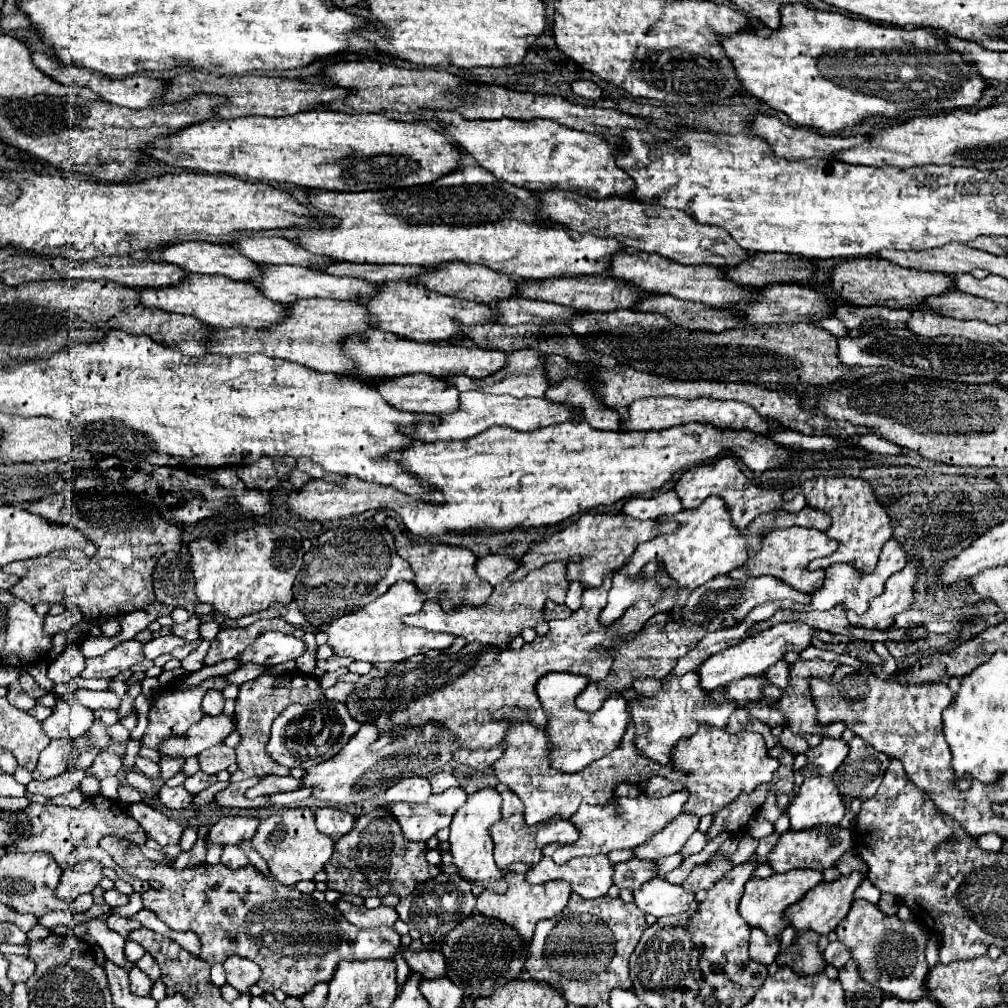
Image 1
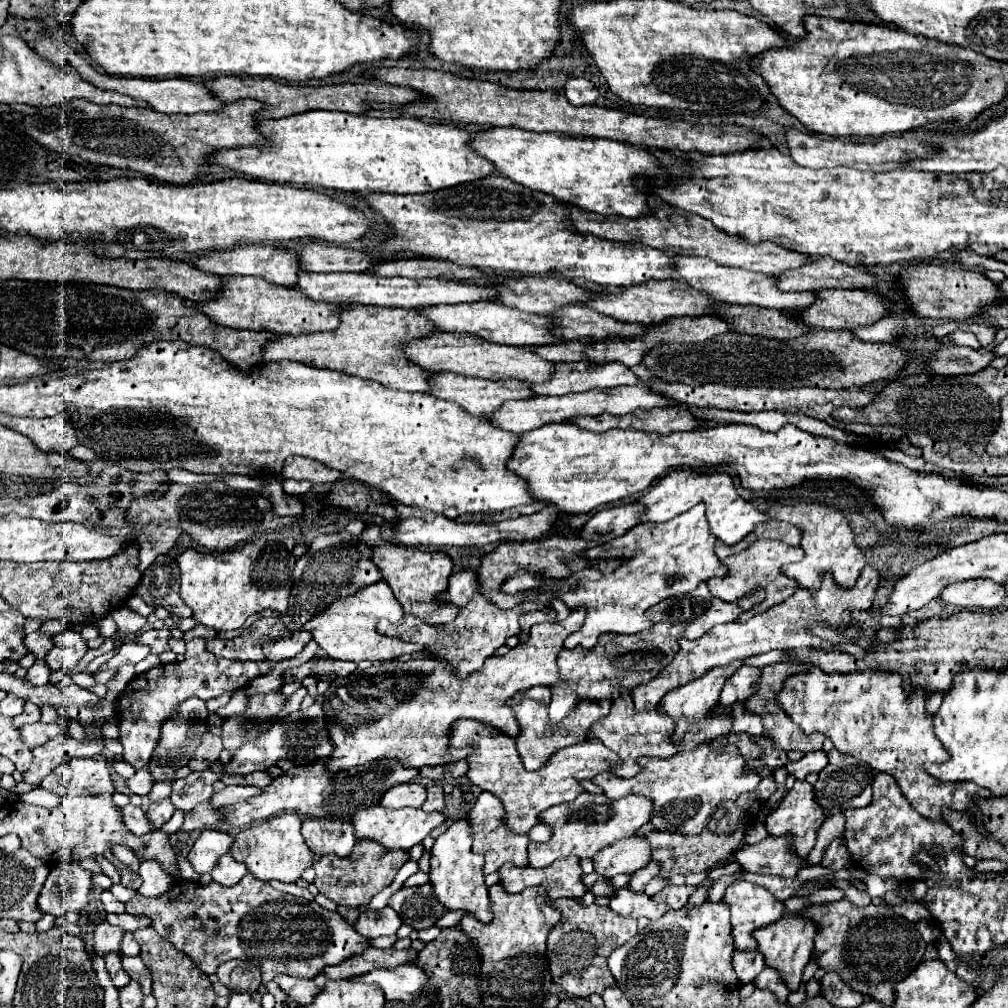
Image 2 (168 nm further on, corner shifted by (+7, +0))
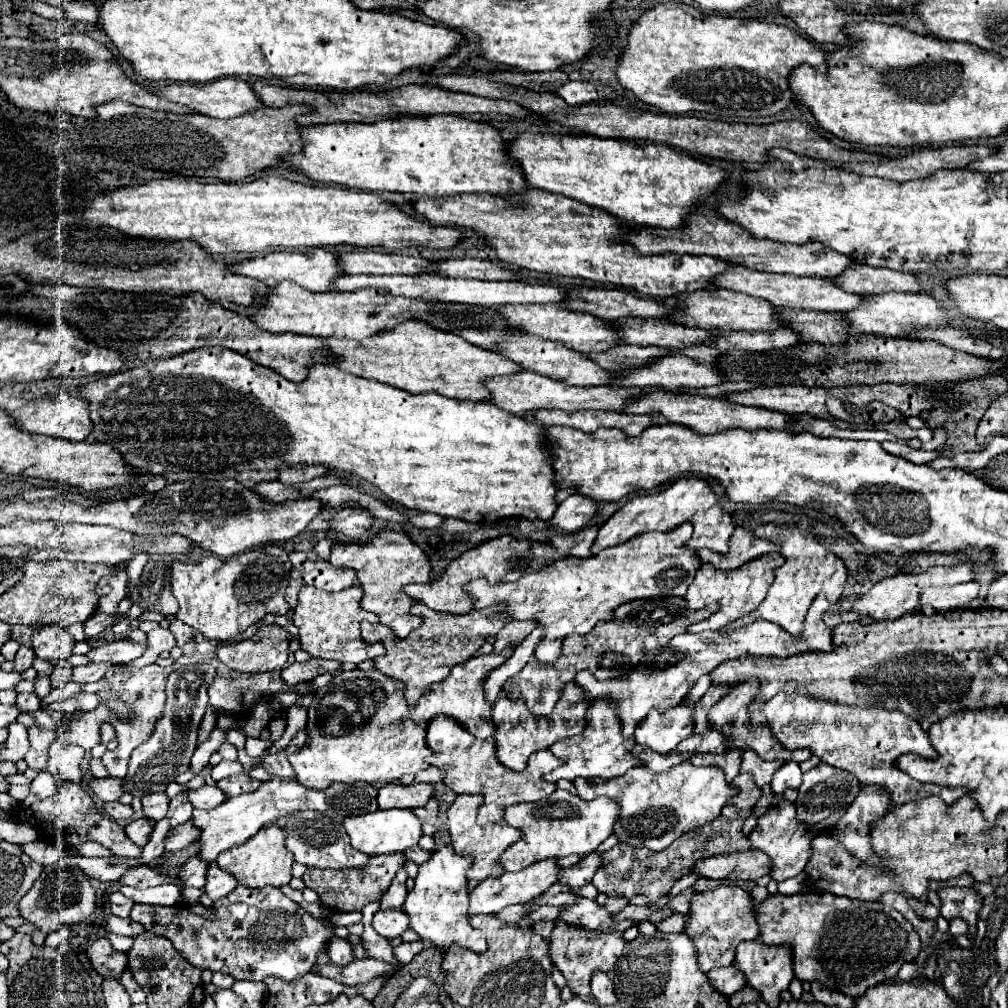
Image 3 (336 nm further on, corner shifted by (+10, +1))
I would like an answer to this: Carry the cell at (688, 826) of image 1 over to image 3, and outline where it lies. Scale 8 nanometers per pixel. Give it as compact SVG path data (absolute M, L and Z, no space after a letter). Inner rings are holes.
M587 854L585 858L581 858L579 864L571 866L571 868L561 868L557 884L565 884L567 888L581 888L591 882L593 872L597 872L599 866L601 866L601 856Z

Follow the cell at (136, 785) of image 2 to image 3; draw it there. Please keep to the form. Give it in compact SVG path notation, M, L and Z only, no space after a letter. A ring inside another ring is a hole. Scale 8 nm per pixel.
M93 778L89 780L89 790L103 802L111 802L111 800L119 800L123 796L121 792L121 780L117 778Z

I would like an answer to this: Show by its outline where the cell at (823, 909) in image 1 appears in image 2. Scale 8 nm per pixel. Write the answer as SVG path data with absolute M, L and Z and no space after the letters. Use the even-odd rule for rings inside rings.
M798 911L798 913L786 913L780 921L764 925L764 927L756 929L756 933L754 933L754 937L758 941L758 949L764 953L766 965L780 971L780 975L786 981L786 985L790 987L790 991L796 991L802 981L804 967L808 965L812 951L814 951L814 937L816 937L818 929L820 929L820 925L814 919L810 921L810 917L804 911Z

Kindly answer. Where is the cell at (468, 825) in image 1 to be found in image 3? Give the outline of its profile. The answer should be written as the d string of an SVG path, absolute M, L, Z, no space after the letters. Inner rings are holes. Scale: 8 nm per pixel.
M441 846L431 854L431 858L419 866L419 874L415 878L415 888L409 892L403 910L409 916L411 930L417 932L421 942L429 942L431 946L447 952L451 946L459 946L471 950L475 954L483 954L487 950L485 936L471 928L467 908L469 908L469 892L467 892L467 870L471 868L471 856L457 856L453 848ZM451 862L457 862L451 868Z

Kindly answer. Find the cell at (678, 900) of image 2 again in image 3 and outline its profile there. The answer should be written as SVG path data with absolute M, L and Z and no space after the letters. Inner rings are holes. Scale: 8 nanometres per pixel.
M629 903L621 912L617 913L615 917L618 920L632 920L634 925L638 925L643 922L644 919L649 919L652 913L653 910L651 908L646 908L646 905L637 906Z

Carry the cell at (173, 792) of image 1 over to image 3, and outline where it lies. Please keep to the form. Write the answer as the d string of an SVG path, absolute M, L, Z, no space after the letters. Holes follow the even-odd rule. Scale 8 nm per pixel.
M137 818L137 820L133 820L133 822L129 822L129 824L125 826L127 836L129 836L139 848L143 848L143 846L149 842L151 830L153 830L153 826L151 826L151 820L149 820L149 818Z

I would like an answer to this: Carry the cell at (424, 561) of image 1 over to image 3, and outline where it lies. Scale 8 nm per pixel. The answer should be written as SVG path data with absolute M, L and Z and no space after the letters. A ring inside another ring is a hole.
M391 530L375 534L367 544L351 542L351 544L335 544L331 548L331 564L341 568L351 568L357 572L357 582L363 588L361 608L367 612L373 612L381 618L383 626L389 626L397 638L405 638L413 628L421 626L419 616L411 616L409 608L415 604L409 600L409 596L403 594L403 586L415 584L415 582L429 582L431 564L425 556L425 552L411 542L405 534L397 534Z

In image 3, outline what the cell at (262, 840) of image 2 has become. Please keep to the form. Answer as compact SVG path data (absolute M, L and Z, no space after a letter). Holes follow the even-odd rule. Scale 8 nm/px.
M277 826L261 828L261 832L253 836L253 840L247 840L245 844L241 844L241 848L231 848L229 852L221 852L221 856L217 858L217 866L233 874L235 880L247 888L263 888L265 884L279 888L289 884L289 880L293 878L291 864L293 864L293 854L285 848L285 834Z

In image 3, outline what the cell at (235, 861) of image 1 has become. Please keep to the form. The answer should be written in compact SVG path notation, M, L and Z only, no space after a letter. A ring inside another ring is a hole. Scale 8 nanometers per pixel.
M209 864L207 876L205 876L205 892L213 902L227 896L235 886L237 882L233 880L233 876L229 876L229 872L221 872L217 864Z

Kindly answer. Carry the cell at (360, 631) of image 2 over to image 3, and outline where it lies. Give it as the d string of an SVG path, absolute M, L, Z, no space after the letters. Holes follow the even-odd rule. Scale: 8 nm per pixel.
M303 586L299 590L299 604L293 612L293 624L299 628L299 642L305 652L313 658L337 660L337 662L353 662L359 664L363 660L384 655L383 644L367 644L361 640L359 622L371 620L373 614L359 608L361 588L345 588L341 592L325 592L313 586Z

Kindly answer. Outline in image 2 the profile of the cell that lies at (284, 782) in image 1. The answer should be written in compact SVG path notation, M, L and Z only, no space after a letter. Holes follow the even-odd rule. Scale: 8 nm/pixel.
M224 787L222 791L216 791L212 795L212 803L214 805L232 805L238 799L248 799L248 791L244 791L248 787Z

